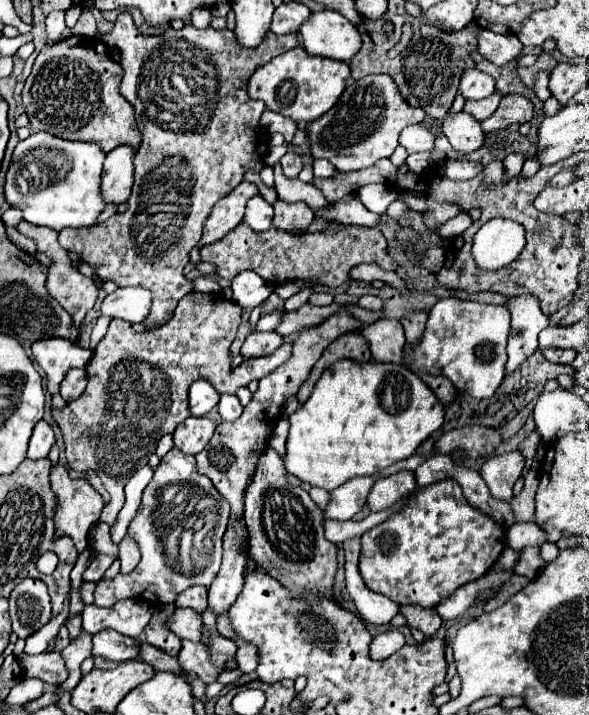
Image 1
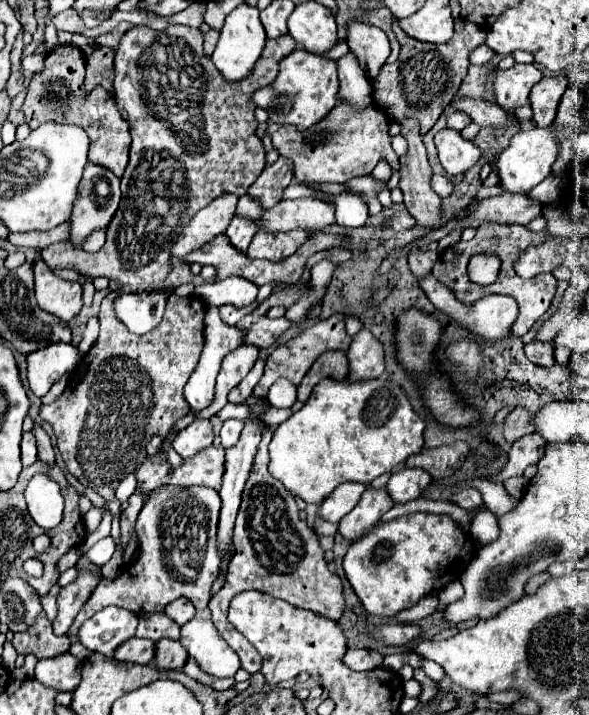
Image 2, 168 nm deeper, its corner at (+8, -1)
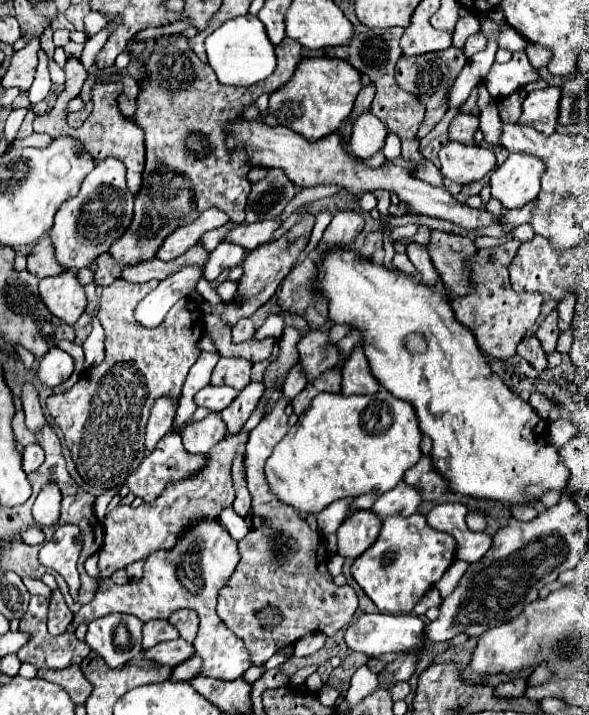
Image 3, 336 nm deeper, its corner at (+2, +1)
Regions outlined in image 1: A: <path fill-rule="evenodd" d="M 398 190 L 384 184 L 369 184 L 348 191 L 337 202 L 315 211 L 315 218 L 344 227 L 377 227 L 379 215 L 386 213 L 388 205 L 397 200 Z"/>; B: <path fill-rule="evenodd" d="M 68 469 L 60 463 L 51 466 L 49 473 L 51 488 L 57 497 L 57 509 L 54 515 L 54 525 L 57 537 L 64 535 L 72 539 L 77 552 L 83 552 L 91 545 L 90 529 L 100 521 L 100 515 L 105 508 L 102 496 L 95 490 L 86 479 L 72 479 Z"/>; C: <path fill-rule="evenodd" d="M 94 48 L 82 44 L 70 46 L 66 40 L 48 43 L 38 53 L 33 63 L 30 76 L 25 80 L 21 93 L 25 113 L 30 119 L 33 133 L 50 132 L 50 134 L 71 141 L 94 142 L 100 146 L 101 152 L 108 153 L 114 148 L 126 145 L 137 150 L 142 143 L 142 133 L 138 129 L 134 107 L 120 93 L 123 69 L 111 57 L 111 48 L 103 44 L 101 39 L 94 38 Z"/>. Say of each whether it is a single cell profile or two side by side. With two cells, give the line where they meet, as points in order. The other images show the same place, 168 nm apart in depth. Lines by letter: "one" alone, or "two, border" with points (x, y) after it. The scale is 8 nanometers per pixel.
A: two, border (357, 190), (360, 201), (368, 209), (379, 214)
B: one
C: one

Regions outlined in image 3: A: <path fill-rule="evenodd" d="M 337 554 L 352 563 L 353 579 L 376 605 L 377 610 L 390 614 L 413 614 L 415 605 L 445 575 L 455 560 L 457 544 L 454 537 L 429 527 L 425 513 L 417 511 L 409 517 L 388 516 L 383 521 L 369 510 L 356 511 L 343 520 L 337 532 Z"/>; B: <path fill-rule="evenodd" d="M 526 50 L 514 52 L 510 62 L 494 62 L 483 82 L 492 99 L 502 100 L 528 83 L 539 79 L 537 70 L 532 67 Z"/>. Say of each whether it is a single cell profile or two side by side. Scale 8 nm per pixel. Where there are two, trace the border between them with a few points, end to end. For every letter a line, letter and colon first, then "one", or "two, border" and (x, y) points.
A: two, border (382, 521), (378, 536), (373, 543), (350, 561)
B: one

